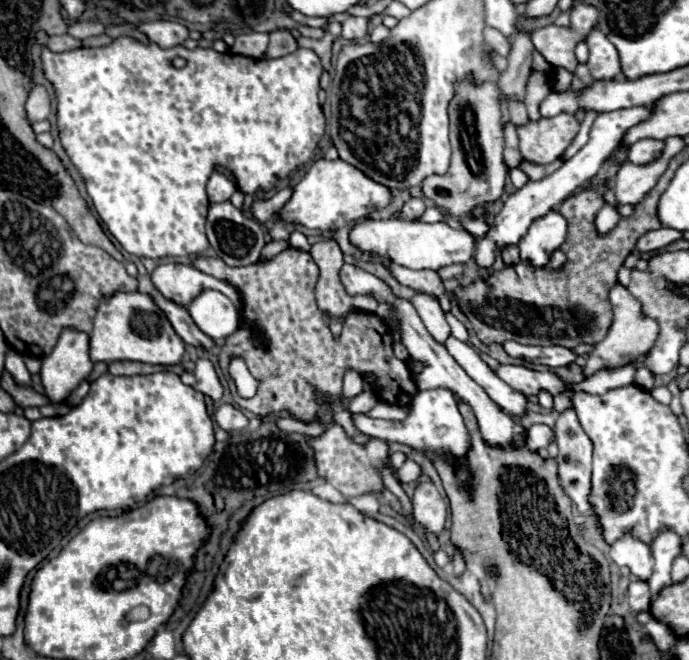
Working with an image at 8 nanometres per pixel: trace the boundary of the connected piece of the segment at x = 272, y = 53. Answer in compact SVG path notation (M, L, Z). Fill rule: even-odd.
M276 30L276 32L270 32L270 44L264 58L280 58L294 52L296 48L298 48L298 42L288 30Z

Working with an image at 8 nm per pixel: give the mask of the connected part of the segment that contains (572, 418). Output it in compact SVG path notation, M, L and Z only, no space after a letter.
M568 408L558 416L554 430L556 430L556 444L560 448L556 460L558 460L558 476L560 476L562 488L572 498L576 510L582 516L596 516L594 506L590 504L590 494L592 494L592 440L580 428L580 422L576 418L574 408Z

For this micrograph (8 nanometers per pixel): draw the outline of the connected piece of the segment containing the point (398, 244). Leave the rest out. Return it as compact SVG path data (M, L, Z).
M402 218L390 220L360 220L350 230L350 244L362 252L368 252L376 258L390 260L394 264L406 268L432 268L438 270L448 264L466 264L474 252L474 236L468 232L452 230L444 222L424 224L424 222L408 222Z

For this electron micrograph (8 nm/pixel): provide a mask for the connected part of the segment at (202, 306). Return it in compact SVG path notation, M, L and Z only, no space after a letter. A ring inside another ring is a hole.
M204 290L190 306L188 312L196 326L212 340L224 340L238 328L238 310L228 296L216 290Z

